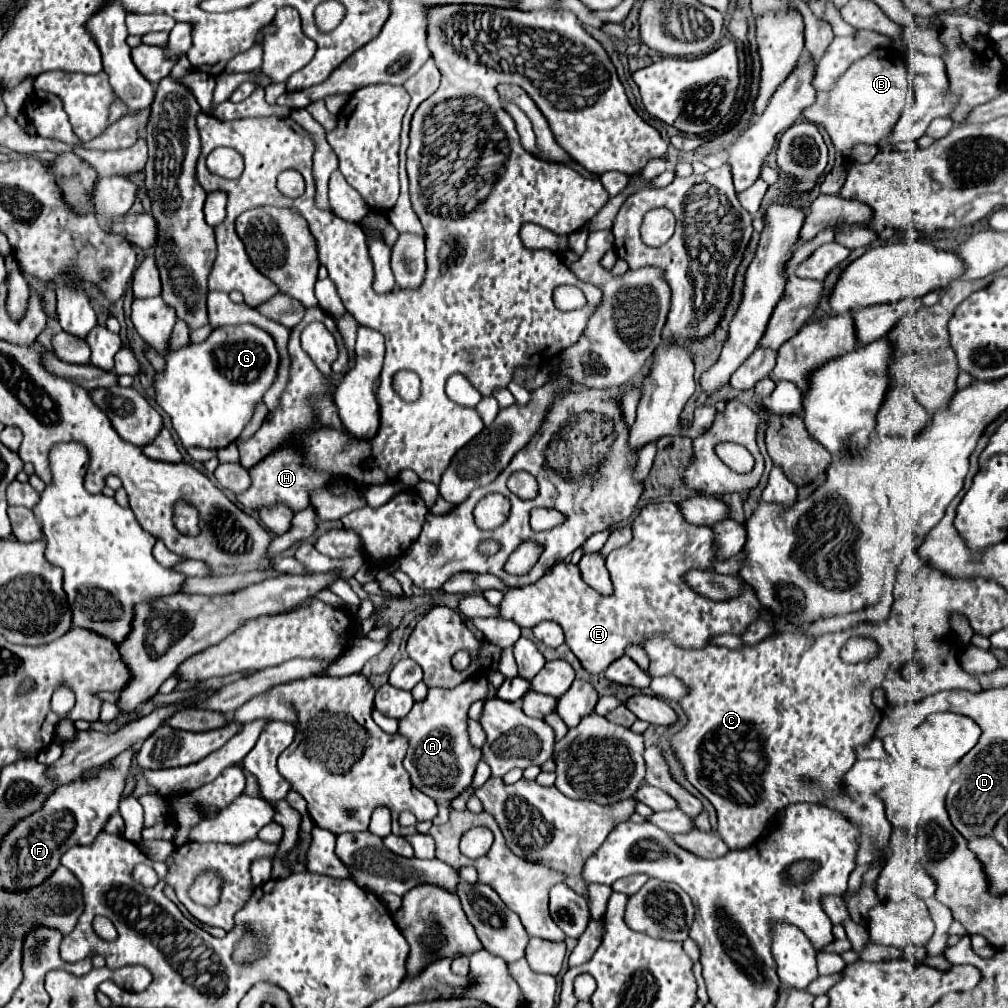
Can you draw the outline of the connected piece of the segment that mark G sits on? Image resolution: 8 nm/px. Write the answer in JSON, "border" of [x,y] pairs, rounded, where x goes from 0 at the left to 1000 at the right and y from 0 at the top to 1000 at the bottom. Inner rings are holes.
{"border":[[[161,295],[135,297],[131,301],[131,320],[145,342],[151,344],[165,360],[163,368],[153,372],[153,396],[171,414],[171,424],[181,441],[185,445],[220,445],[232,439],[246,422],[252,402],[260,396],[262,388],[274,374],[278,356],[272,336],[258,324],[232,322],[212,326],[200,340],[187,340],[183,344],[169,346],[167,342],[175,311],[161,299]]]}

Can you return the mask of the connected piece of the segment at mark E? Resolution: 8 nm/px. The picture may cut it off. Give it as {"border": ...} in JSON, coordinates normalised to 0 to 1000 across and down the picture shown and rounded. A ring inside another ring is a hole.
{"border":[[[643,499],[627,519],[627,537],[601,553],[601,564],[609,578],[607,592],[587,588],[587,582],[577,576],[573,561],[552,559],[534,578],[504,584],[494,600],[496,612],[508,614],[512,620],[524,624],[540,614],[556,618],[562,640],[575,654],[577,662],[589,670],[617,652],[623,640],[631,640],[649,628],[661,628],[679,644],[694,644],[708,630],[736,630],[752,614],[754,606],[754,596],[744,580],[738,580],[738,588],[732,594],[710,598],[694,592],[677,576],[677,570],[685,564],[708,564],[712,568],[732,570],[736,563],[736,549],[718,559],[708,559],[706,555],[708,539],[704,523],[681,519],[671,499]]]}

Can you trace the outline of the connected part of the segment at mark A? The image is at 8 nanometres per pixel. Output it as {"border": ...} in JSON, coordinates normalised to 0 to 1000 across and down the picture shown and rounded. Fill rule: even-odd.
{"border":[[[470,672],[458,680],[452,680],[450,684],[433,682],[425,686],[421,695],[411,697],[407,707],[397,713],[395,725],[407,735],[401,751],[401,763],[407,767],[411,781],[435,797],[446,797],[468,779],[470,763],[476,755],[476,743],[468,741],[464,735],[462,711],[464,701],[474,693],[482,693],[482,688],[482,672]]]}

